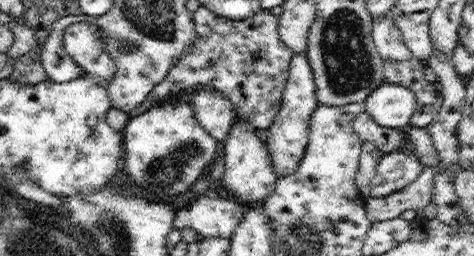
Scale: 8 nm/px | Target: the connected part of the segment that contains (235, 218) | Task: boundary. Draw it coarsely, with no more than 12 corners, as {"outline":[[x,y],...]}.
{"outline":[[202,190],[176,212],[174,229],[230,238],[244,205]]}

